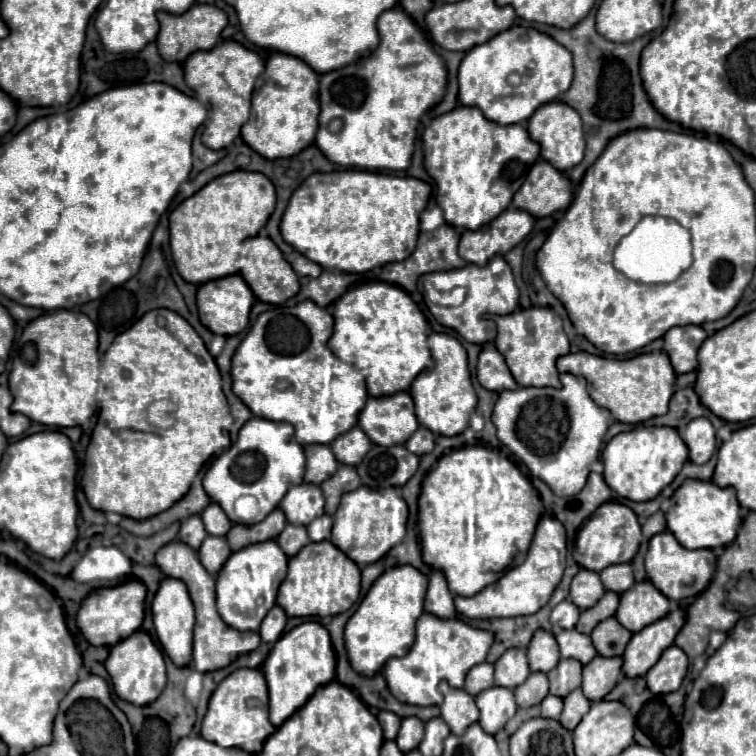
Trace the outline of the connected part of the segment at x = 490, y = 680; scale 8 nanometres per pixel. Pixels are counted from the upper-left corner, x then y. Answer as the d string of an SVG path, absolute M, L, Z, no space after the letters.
M482 662L478 666L474 666L468 676L466 676L466 684L464 690L468 694L480 694L482 690L488 690L494 686L494 666L488 662Z

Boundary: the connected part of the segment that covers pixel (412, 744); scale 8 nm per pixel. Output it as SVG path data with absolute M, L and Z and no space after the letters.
M402 718L402 726L400 732L396 736L396 744L398 748L406 754L410 750L414 750L418 746L418 742L422 740L422 730L424 730L424 722L420 718Z

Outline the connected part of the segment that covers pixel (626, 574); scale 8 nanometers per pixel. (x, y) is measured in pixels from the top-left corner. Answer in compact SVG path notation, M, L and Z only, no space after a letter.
M610 564L600 572L602 584L606 590L614 590L616 594L626 592L634 584L634 574L630 564Z

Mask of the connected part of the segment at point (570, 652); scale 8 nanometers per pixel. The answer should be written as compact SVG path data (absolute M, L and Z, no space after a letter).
M560 630L556 634L556 640L560 644L560 656L562 658L574 658L574 660L586 664L598 654L594 650L590 636L582 634L578 630Z

